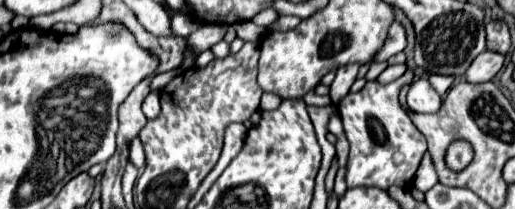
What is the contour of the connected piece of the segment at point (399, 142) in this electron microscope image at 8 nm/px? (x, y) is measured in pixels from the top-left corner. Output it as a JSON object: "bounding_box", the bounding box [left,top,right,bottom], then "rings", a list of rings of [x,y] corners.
{"bounding_box":[338,70,426,190],"rings":[[[406,70],[398,80],[390,84],[370,80],[360,92],[350,92],[340,100],[338,114],[342,118],[344,134],[350,142],[350,156],[346,164],[348,188],[376,186],[388,190],[390,186],[408,186],[412,182],[426,152],[424,136],[398,102],[400,88],[410,86],[412,80],[414,72]]]}

